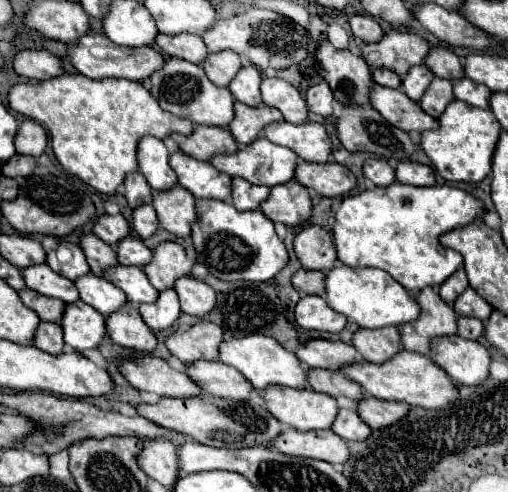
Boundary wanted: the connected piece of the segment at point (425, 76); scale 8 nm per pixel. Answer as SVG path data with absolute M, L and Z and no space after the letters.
M414 66L404 78L402 78L402 90L408 94L408 98L420 102L424 96L424 90L428 90L434 74L428 70L428 66Z

